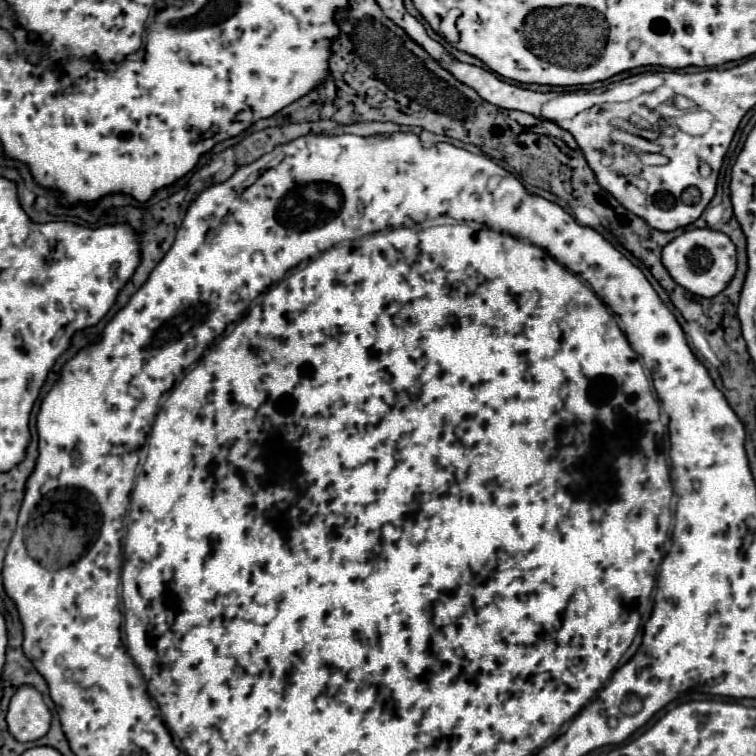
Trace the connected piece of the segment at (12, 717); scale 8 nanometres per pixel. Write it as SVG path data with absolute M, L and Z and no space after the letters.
M21 685L9 703L7 725L17 741L37 741L49 731L51 711L41 693L31 685Z

